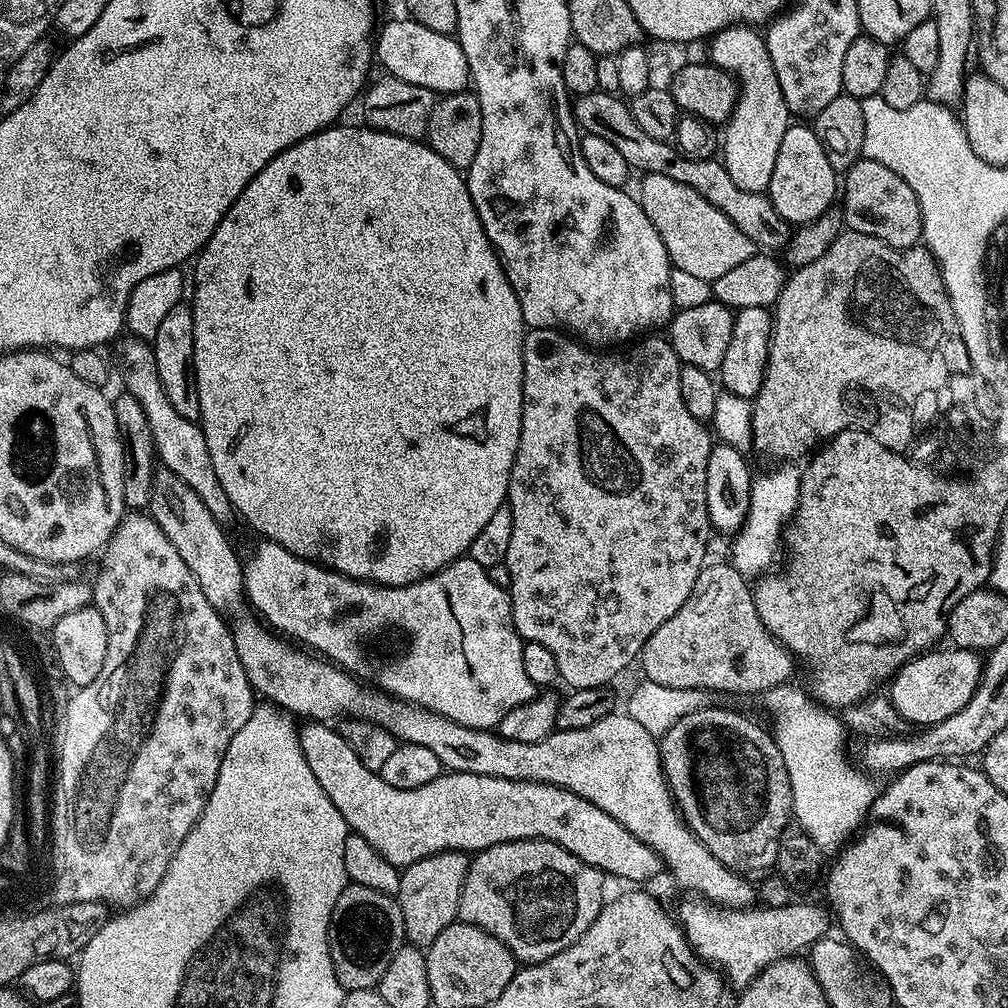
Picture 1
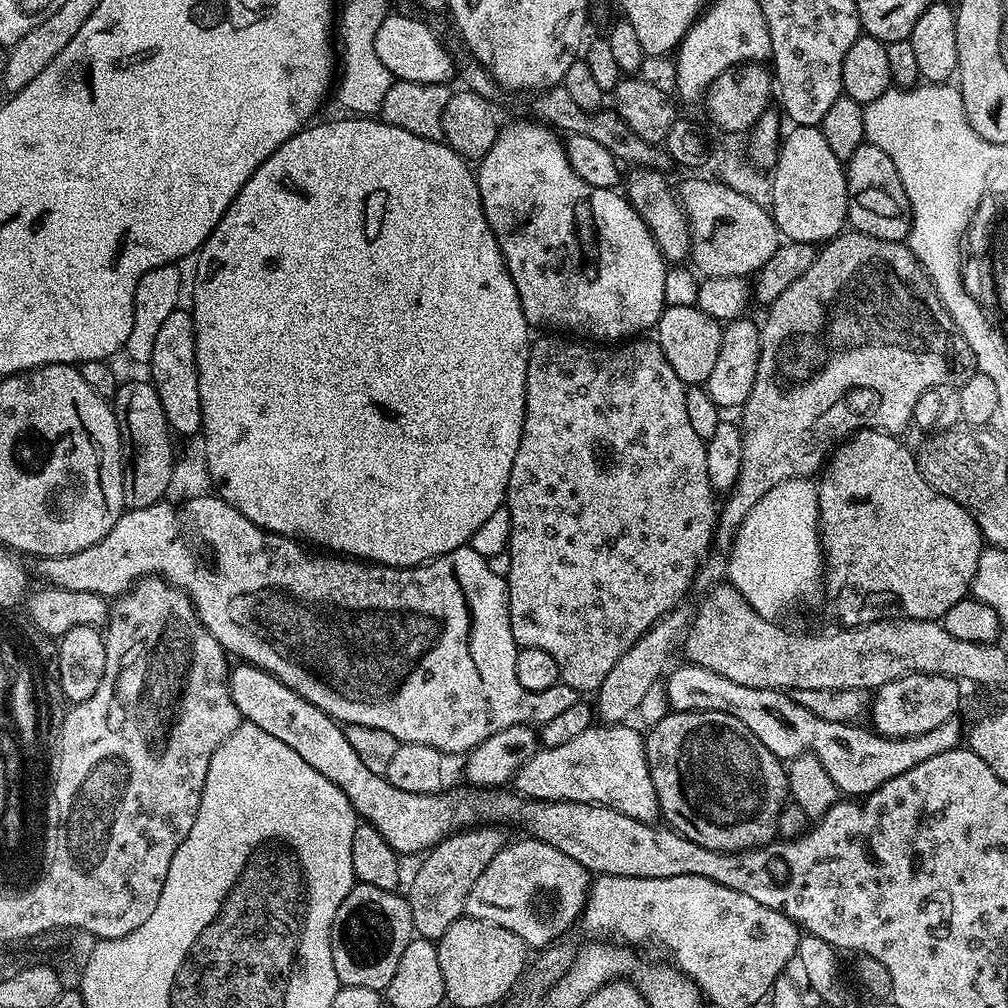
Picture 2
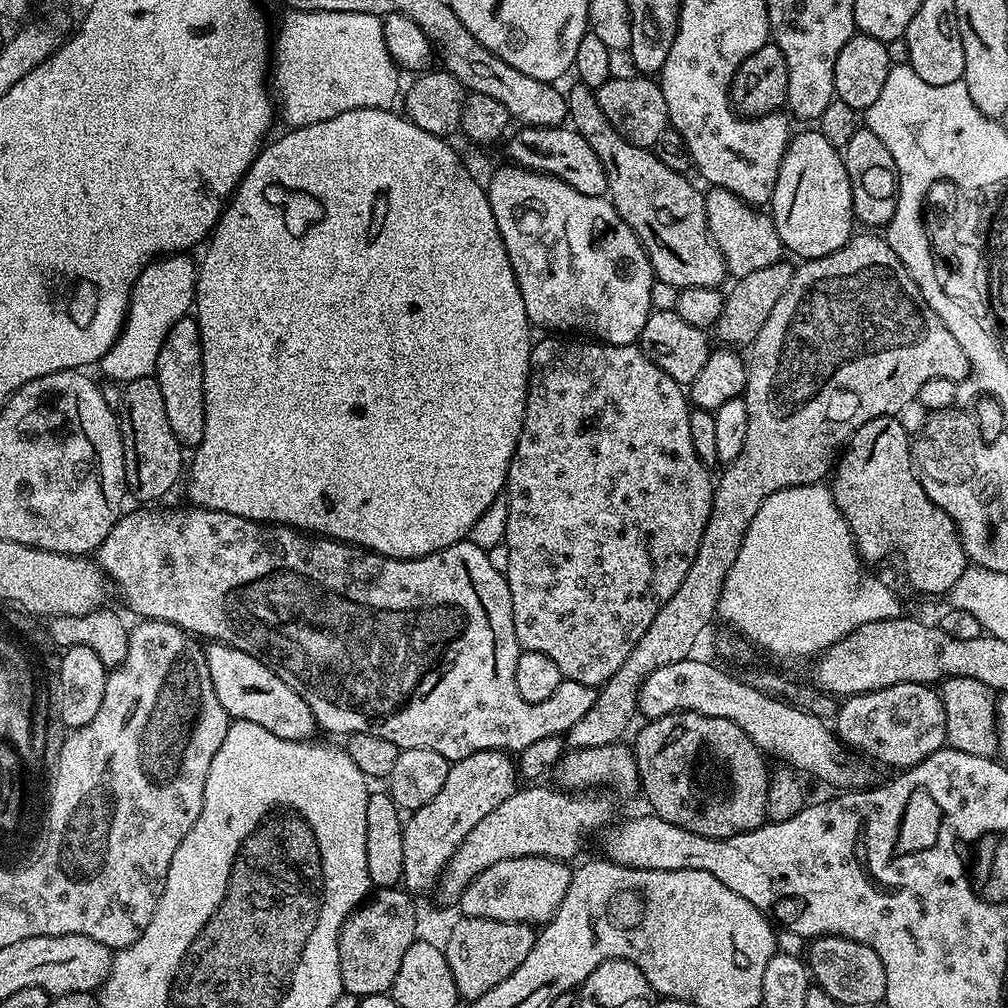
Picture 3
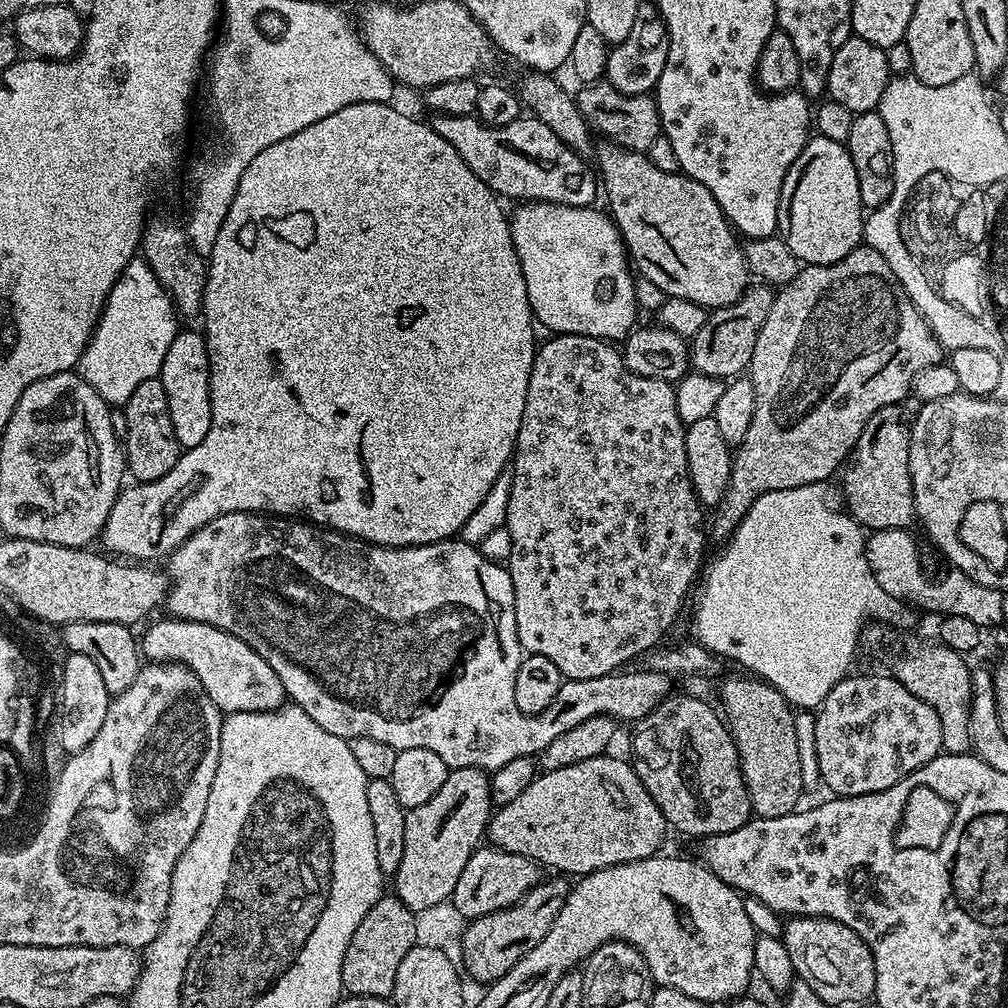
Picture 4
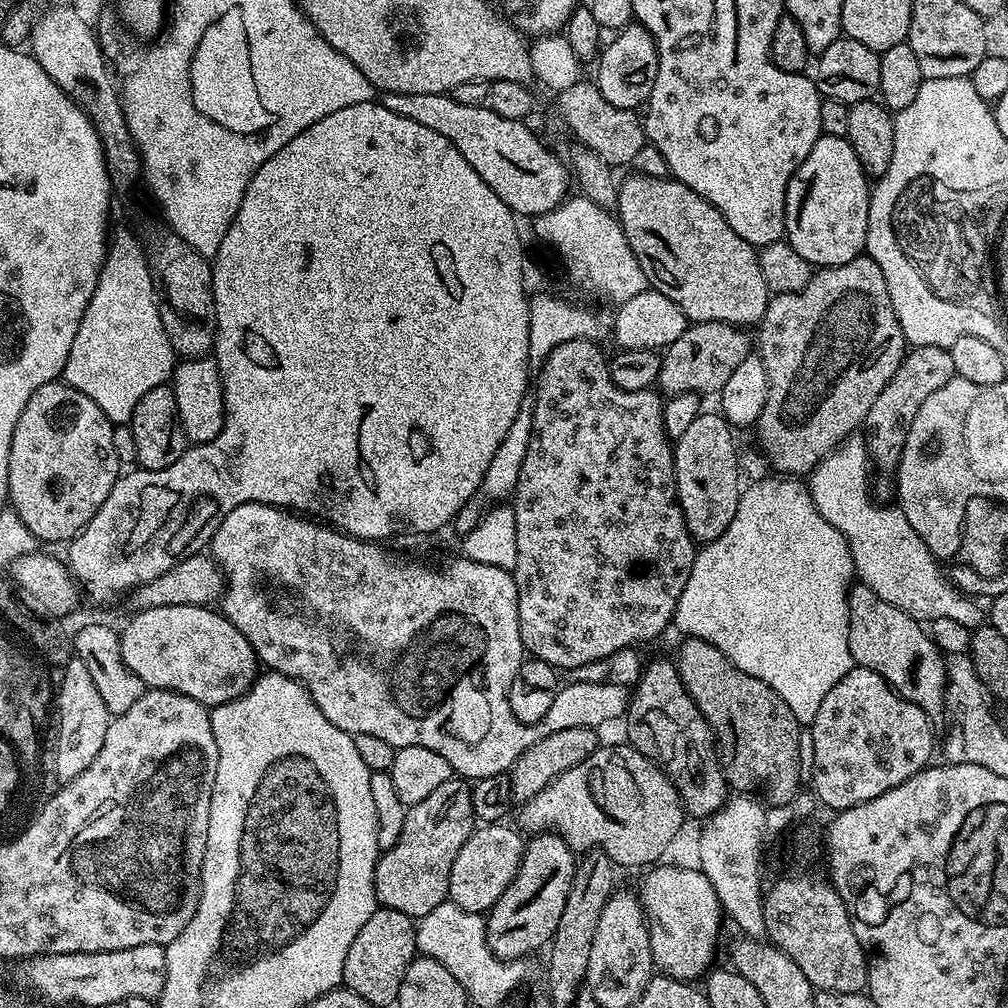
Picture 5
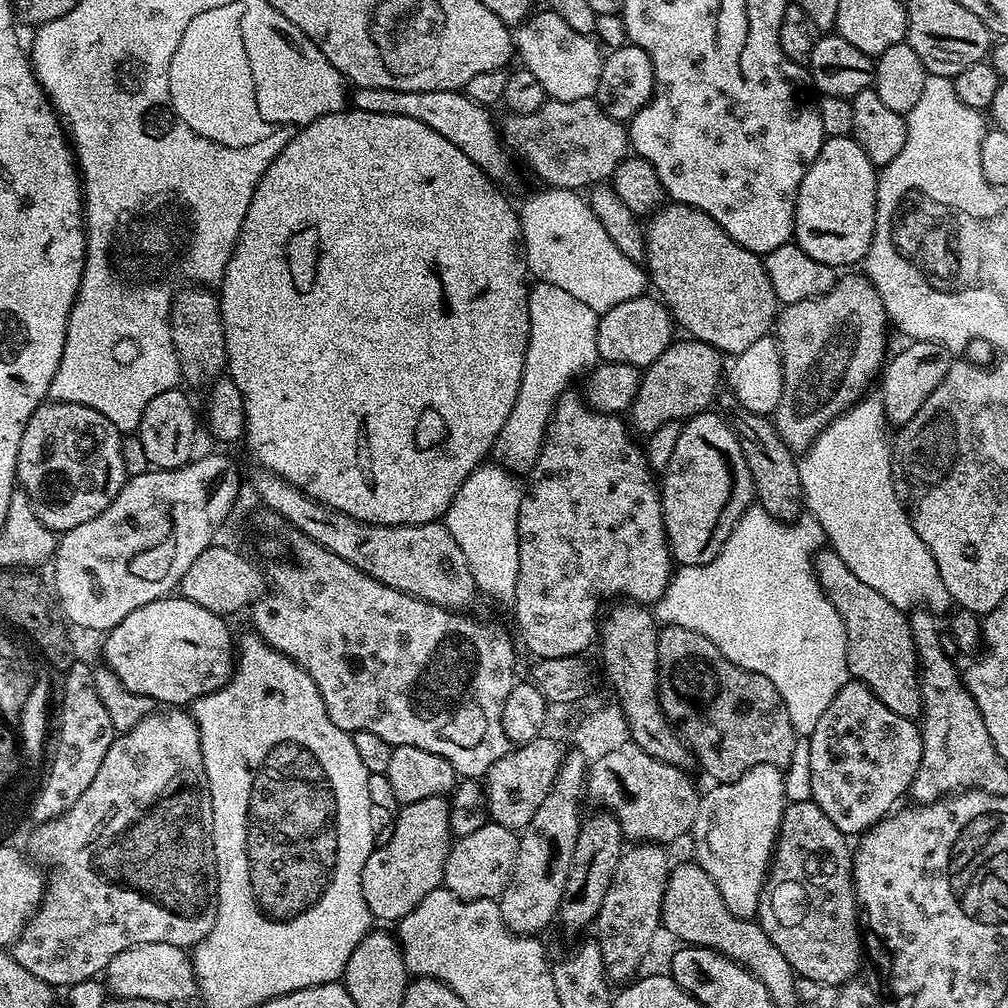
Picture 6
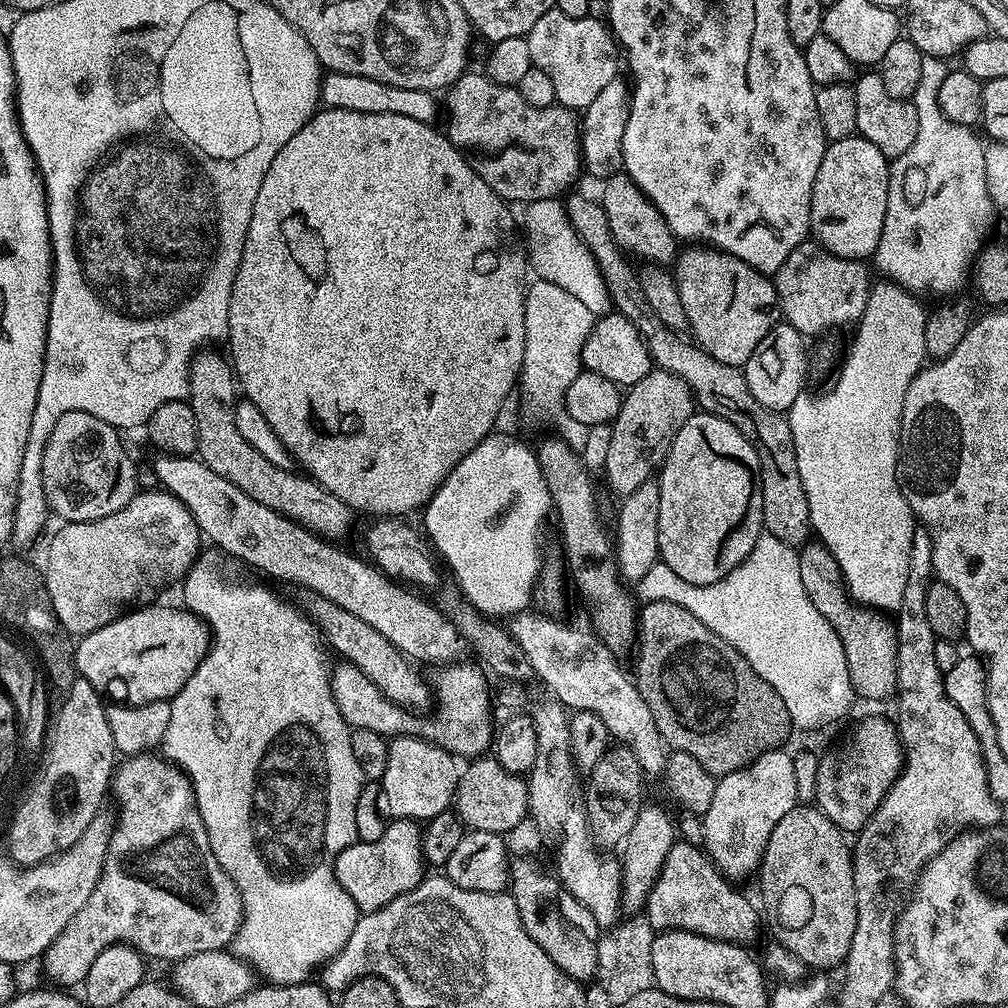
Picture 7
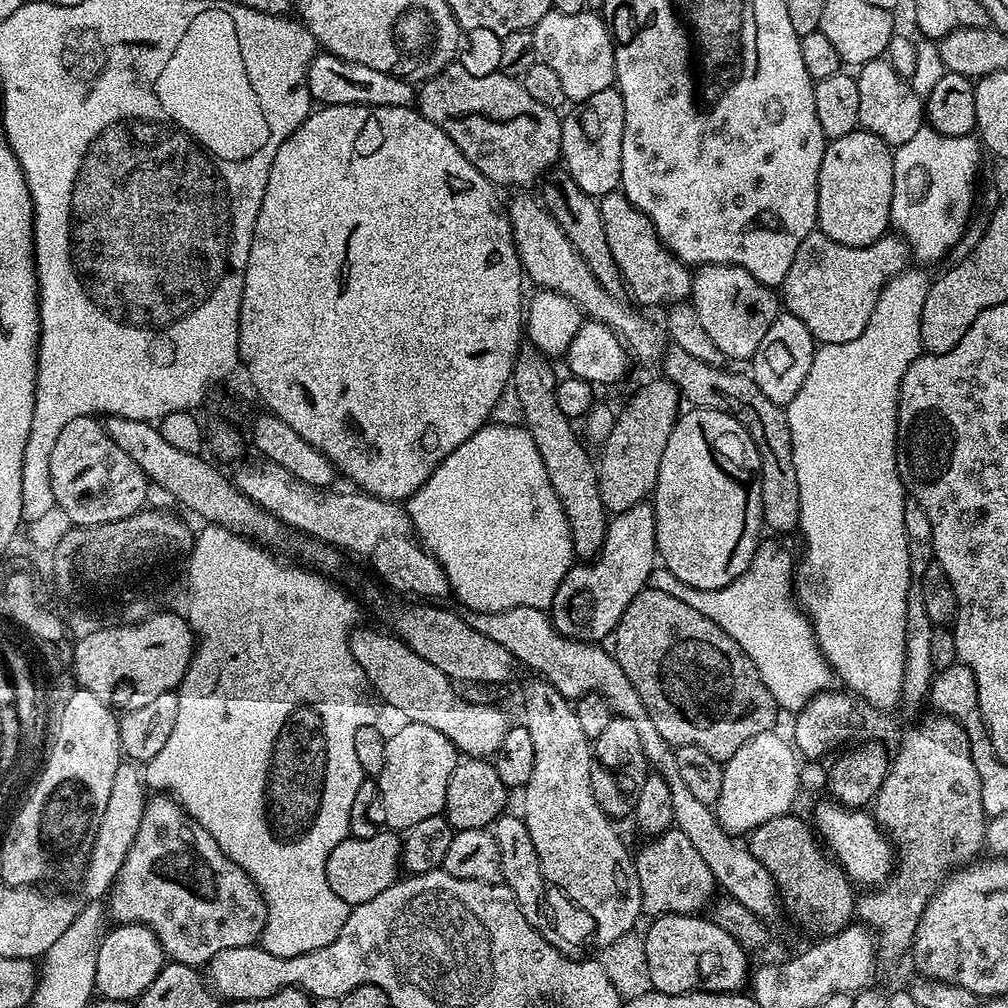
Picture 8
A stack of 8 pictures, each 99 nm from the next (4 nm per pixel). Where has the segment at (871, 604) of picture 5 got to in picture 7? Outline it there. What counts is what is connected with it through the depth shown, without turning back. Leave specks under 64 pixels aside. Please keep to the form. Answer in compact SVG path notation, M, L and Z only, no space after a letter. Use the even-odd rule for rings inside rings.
M809 540L801 545L797 556L802 586L806 586L806 594L810 602L814 602L814 610L818 610L818 614L822 614L822 618L826 618L830 626L834 626L842 642L853 693L864 700L888 700L891 696L893 699L898 692L896 686L898 634L893 617L872 606L865 606L849 595L837 559L819 540Z

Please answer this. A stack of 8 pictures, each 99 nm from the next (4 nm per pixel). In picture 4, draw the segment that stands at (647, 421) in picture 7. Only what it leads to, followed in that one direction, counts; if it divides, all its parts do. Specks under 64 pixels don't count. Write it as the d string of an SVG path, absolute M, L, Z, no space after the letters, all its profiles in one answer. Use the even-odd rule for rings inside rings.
M752 282L738 298L738 302L709 311L708 320L702 330L690 337L691 367L707 376L739 377L743 373L740 371L743 368L745 371L752 363L758 330L762 330L762 322L766 322L766 314L770 314L770 306L774 306L775 297L776 292L769 285Z

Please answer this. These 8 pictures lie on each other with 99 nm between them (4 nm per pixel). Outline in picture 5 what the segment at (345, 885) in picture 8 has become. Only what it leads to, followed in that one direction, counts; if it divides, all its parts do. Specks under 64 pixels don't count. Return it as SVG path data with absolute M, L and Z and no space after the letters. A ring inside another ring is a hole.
M463 778L442 782L442 786L422 798L422 802L411 805L405 811L398 842L383 849L376 862L374 890L377 905L419 918L430 914L434 906L445 903L450 886L450 866L454 866L458 850L466 846L475 820L472 784Z

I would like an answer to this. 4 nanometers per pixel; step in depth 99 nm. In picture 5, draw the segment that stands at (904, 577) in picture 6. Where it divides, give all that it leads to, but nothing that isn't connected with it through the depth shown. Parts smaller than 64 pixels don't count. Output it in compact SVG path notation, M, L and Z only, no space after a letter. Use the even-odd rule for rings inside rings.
M853 434L811 472L807 481L808 490L814 498L814 506L818 506L818 514L822 514L822 518L826 518L826 522L830 522L830 526L834 526L846 538L855 575L863 584L870 586L870 590L874 590L878 598L898 606L898 610L906 610L906 614L910 614L915 620L931 622L938 618L954 618L954 622L962 622L962 626L969 630L979 628L986 620L985 609L983 612L976 605L979 603L975 599L957 590L945 575L943 577L940 574L941 565L926 546L926 542L918 538L914 526L906 522L906 514L902 514L898 506L883 508L872 501L872 496L868 493L868 472L870 473L868 448L859 435Z

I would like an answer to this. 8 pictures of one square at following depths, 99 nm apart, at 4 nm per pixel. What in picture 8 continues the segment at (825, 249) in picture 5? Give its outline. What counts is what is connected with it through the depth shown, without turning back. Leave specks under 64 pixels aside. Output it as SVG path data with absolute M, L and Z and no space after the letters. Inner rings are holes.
M857 130L846 134L846 138L831 141L825 147L822 166L818 170L818 214L816 223L819 231L826 233L842 246L870 246L890 228L890 206L894 198L894 152L882 138Z

